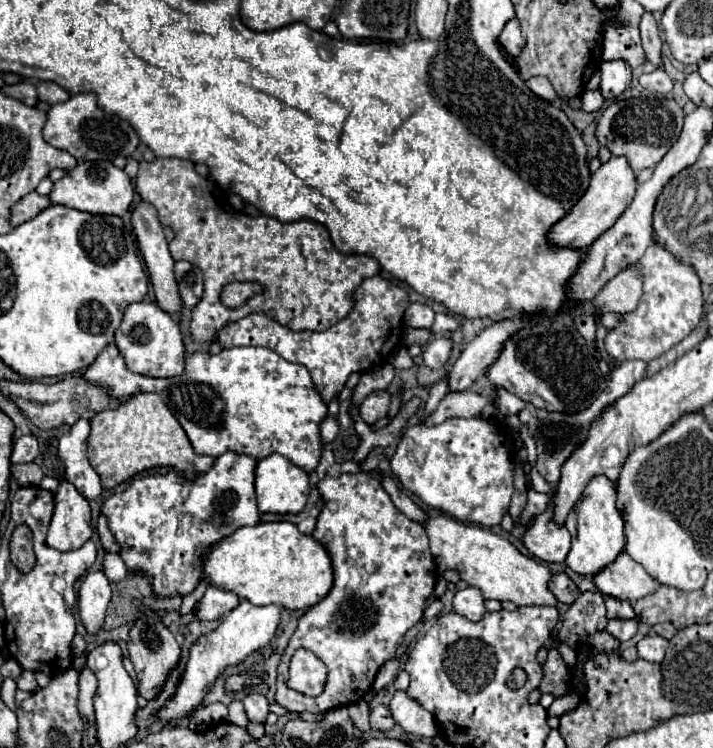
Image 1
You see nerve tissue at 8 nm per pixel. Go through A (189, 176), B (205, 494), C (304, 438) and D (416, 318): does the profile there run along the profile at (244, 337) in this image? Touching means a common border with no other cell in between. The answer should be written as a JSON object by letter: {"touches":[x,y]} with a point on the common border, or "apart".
{"A":{"touches":[289,326]},"B":"apart","C":{"touches":[285,360]},"D":{"touches":[403,315]}}

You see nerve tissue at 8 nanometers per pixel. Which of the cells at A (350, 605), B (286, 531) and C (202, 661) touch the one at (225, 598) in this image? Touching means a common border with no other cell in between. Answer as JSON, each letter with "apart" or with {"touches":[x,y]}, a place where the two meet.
{"A":"apart","B":{"touches":[227,589]},"C":{"touches":[231,609]}}

